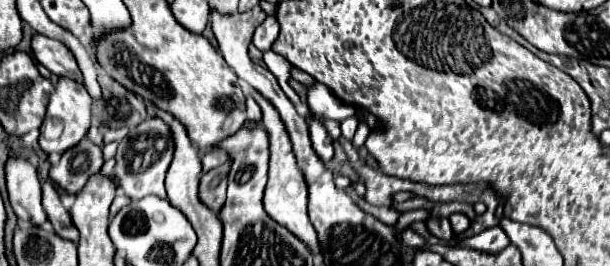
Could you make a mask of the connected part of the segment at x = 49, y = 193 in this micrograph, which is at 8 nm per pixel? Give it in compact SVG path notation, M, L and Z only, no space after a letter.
M49 181L43 183L43 209L45 209L49 221L53 223L59 237L69 239L73 243L79 241L79 231L75 229L69 211L63 207L53 183L49 183Z

